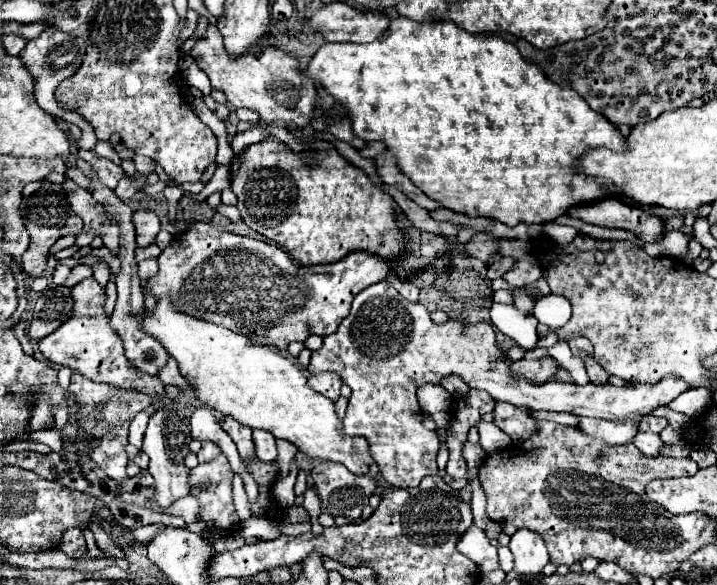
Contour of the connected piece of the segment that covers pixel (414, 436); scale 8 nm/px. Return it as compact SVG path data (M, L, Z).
M385 280L361 290L355 296L349 316L341 320L337 332L325 336L321 350L313 352L311 364L307 366L307 370L311 374L319 374L327 370L337 372L341 380L353 390L349 398L347 414L343 418L343 432L347 436L363 436L369 440L371 458L377 462L383 478L395 488L419 486L419 482L425 476L433 476L439 472L435 462L437 450L439 450L439 436L423 426L421 408L417 404L415 390L425 382L439 382L447 374L459 374L469 386L489 392L499 402L509 402L529 410L555 410L555 412L569 412L577 416L593 416L603 420L627 420L627 418L649 414L653 408L669 404L673 398L677 398L681 392L687 390L687 384L675 376L667 376L653 386L639 384L639 386L623 386L623 388L617 388L611 384L579 386L579 384L563 384L555 380L549 380L541 386L533 386L525 380L515 380L509 374L509 362L499 354L499 348L495 342L495 330L491 324L479 322L479 324L465 326L463 322L451 318L445 324L437 326L429 318L429 310L425 306L407 302Z

